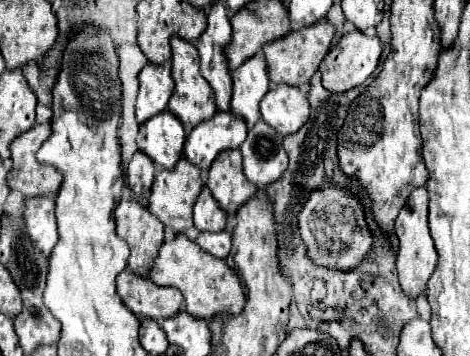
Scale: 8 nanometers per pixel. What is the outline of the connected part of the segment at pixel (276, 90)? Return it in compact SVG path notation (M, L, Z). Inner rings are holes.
M273 85L261 99L261 117L281 135L299 131L309 119L309 101L303 91L287 85Z

